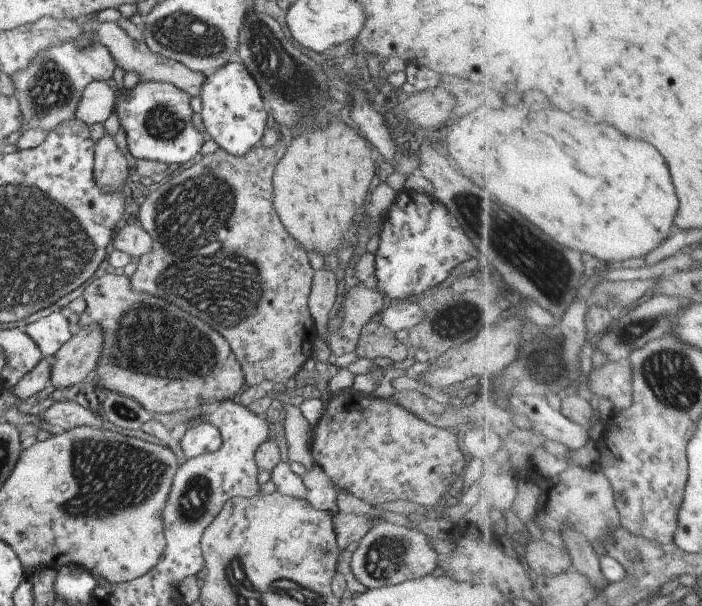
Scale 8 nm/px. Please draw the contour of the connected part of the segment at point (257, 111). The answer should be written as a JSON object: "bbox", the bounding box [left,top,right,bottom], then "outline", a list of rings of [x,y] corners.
{"bbox":[199,58,271,158],"outline":[[[236,58],[202,80],[199,97],[202,104],[199,114],[202,130],[209,134],[219,149],[228,152],[233,158],[242,157],[259,143],[263,132],[271,124],[258,84],[245,64]]]}

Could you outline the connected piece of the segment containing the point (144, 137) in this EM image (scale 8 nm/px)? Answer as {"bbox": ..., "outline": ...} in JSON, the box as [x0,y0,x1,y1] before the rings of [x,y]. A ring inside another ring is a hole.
{"bbox":[114,81,203,164],"outline":[[[137,81],[132,88],[122,87],[114,98],[118,126],[125,133],[126,146],[135,160],[183,164],[191,160],[203,144],[200,127],[193,121],[190,96],[174,84]]]}

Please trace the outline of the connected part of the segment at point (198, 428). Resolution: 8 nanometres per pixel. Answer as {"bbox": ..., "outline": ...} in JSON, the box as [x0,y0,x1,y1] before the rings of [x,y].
{"bbox":[178,421,222,463],"outline":[[[205,421],[193,423],[190,427],[182,429],[178,443],[182,454],[182,457],[178,458],[179,463],[222,447],[220,432],[217,427]]]}

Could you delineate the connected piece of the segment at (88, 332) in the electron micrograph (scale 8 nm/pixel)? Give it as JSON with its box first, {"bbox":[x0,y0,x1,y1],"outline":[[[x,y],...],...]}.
{"bbox":[49,324,104,388],"outline":[[[96,324],[73,330],[69,340],[53,356],[49,384],[59,388],[83,380],[96,368],[104,347],[103,338]]]}

